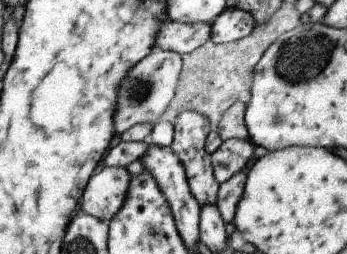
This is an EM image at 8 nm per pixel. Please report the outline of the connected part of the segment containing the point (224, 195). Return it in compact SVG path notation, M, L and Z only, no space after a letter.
M255 146L253 148L253 156L251 156L251 160L245 164L245 168L243 168L243 170L239 170L237 174L229 176L225 182L221 182L221 184L219 184L214 206L217 208L223 222L233 222L237 204L239 200L241 200L241 196L243 194L247 171L254 160L263 156L263 154L267 154L267 150L264 150L259 146Z

